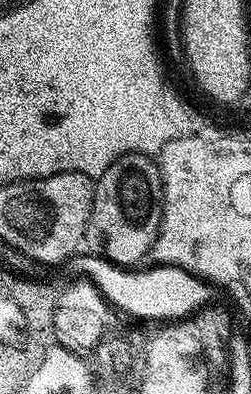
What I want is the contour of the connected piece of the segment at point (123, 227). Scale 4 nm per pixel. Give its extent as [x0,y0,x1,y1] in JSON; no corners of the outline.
[84,153,162,267]

